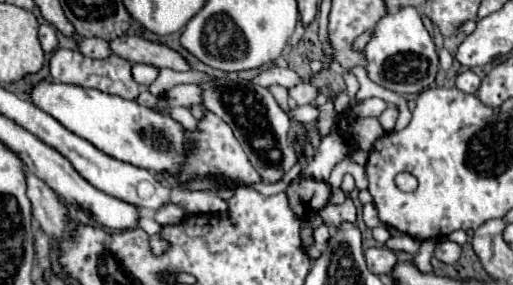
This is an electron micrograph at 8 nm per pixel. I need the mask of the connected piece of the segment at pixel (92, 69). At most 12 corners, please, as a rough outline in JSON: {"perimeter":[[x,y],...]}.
{"perimeter":[[56,49],[50,75],[104,93],[136,99],[132,63],[112,55],[90,59]]}

